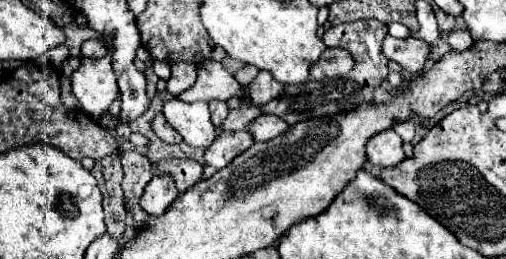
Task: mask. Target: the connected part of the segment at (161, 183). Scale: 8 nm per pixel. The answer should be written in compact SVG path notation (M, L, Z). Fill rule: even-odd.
M153 176L141 196L141 208L149 216L161 216L177 196L179 192L169 176Z

